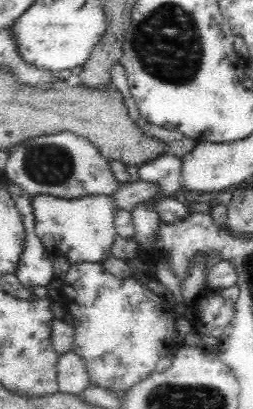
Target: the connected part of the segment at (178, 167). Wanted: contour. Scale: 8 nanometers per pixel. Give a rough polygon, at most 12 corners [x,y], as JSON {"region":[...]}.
{"region":[[164,153],[140,166],[141,181],[179,190],[183,160]]}

